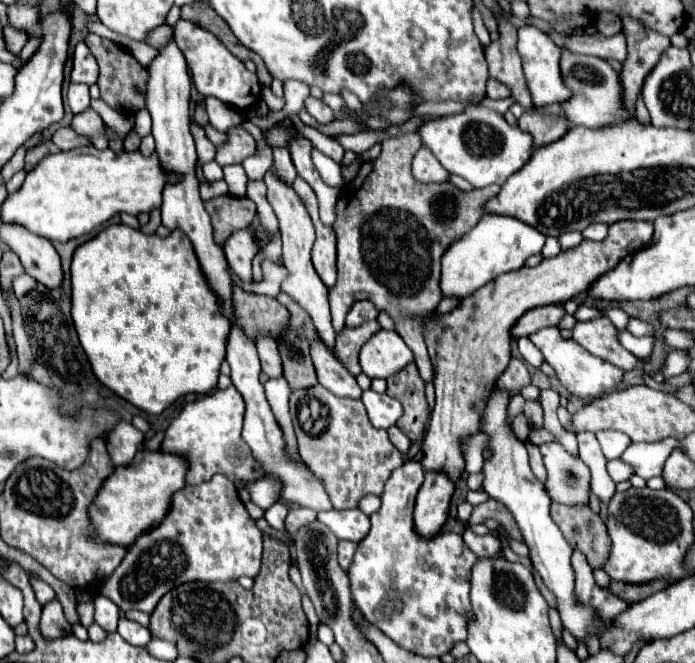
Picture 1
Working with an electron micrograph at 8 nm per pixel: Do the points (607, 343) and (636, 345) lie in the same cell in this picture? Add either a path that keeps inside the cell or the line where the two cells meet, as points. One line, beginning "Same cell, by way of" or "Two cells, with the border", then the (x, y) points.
Two cells, with the border (620, 331), (618, 338), (621, 345), (626, 347), (630, 354), (647, 359)

